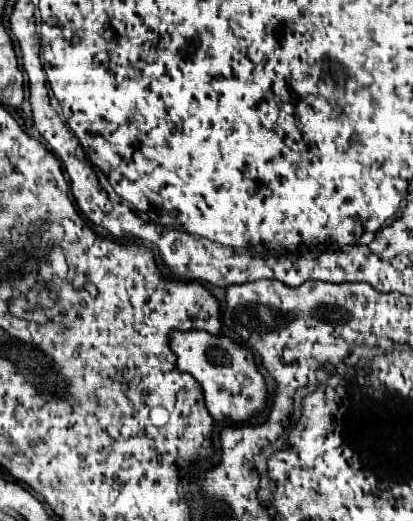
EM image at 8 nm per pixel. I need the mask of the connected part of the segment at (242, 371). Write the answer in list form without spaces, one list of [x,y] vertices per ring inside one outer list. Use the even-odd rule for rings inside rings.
[[[196,329],[172,331],[170,333],[170,349],[176,355],[176,369],[190,373],[202,385],[206,407],[208,407],[210,415],[216,419],[216,423],[220,423],[220,425],[242,423],[242,421],[248,421],[252,415],[256,415],[264,407],[266,385],[264,385],[262,375],[258,373],[258,367],[254,363],[254,355],[248,349],[234,343],[232,339],[228,339],[224,335],[210,335],[206,331],[196,331]]]

